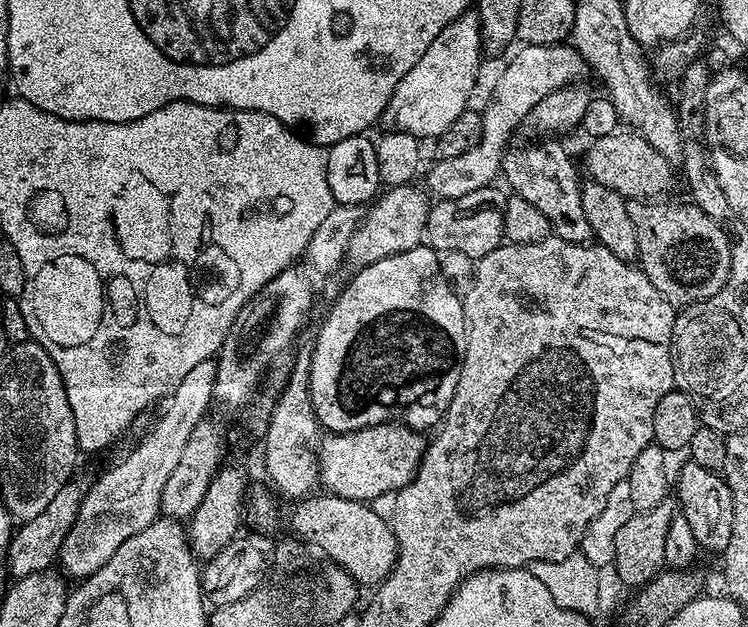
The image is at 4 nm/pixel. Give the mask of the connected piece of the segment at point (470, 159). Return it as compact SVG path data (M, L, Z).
M562 42L556 45L529 44L519 48L521 49L501 74L490 106L483 111L482 138L478 146L454 159L439 159L429 167L429 171L438 180L436 189L431 192L435 197L453 200L493 185L494 178L498 178L501 173L503 157L508 148L506 144L514 130L523 125L530 110L547 94L581 81L578 79L583 76L588 64L587 59L577 49Z

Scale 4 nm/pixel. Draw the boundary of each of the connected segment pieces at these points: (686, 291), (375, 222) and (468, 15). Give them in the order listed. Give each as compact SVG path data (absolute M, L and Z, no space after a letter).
M632 202L628 204L628 213L636 227L636 241L639 244L638 262L644 272L654 282L673 306L697 304L702 298L696 293L707 284L719 286L726 282L730 274L732 246L727 232L717 221L710 219L694 202L688 204L660 204L664 202Z
M415 183L389 187L367 209L347 246L345 261L348 266L350 264L359 270L411 248L421 247L428 230L430 196L423 187L416 187Z
M469 10L463 12L450 26L446 26L446 30L442 30L442 34L438 34L434 38L434 42L430 42L426 46L426 50L420 53L417 60L413 60L412 68L401 76L404 81L404 88L400 88L400 96L387 97L388 105L382 108L382 124L384 120L385 129L398 132L409 132L417 138L425 138L424 136L432 136L439 138L450 126L450 122L454 122L454 118L458 118L469 107L468 95L476 88L476 76L472 73L472 68L476 68L480 64L480 56L482 57L482 49L480 46L480 18L475 11Z

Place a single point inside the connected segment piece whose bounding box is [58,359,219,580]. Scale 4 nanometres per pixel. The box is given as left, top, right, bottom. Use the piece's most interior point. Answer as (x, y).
(124, 500)

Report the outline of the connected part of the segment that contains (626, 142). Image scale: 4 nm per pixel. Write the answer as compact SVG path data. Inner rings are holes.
M617 130L597 136L584 152L583 171L589 172L595 183L614 190L625 198L660 198L672 184L673 165L639 132ZM632 196L632 197L631 197Z

